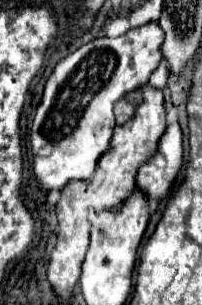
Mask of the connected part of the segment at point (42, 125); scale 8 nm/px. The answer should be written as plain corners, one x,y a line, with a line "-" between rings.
147,23
141,27
129,29
125,35
109,39
93,39
79,47
75,53
67,55
51,73
43,99
37,107
33,125
31,125
31,151
33,151
33,173
41,191
61,191
69,181
85,181
93,175
97,161
105,149
109,149
109,141
115,129
113,105
121,95
135,91
139,85
149,81
149,75
157,69
161,61
161,45
165,33
159,23

